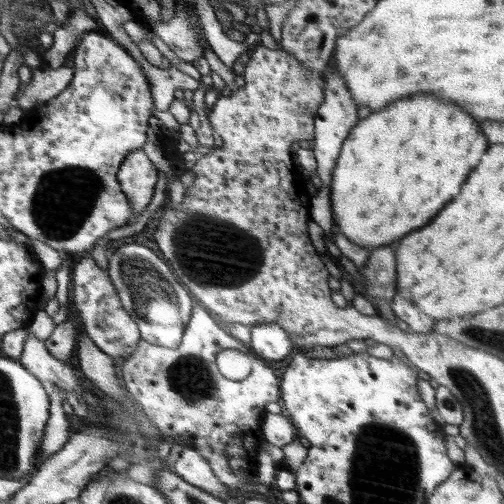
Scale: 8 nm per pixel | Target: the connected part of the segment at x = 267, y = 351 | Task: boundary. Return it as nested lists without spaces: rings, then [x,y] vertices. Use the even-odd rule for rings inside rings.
[[[277,321],[251,326],[249,345],[255,354],[269,362],[283,361],[294,348],[287,331]]]

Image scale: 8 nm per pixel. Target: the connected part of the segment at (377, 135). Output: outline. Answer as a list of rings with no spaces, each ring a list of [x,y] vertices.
[[[428,94],[398,100],[360,120],[343,142],[330,186],[333,222],[340,232],[348,232],[348,240],[364,248],[374,249],[396,242],[408,232],[426,226],[460,192],[468,174],[486,150],[488,142],[480,132],[480,124],[458,106]]]

